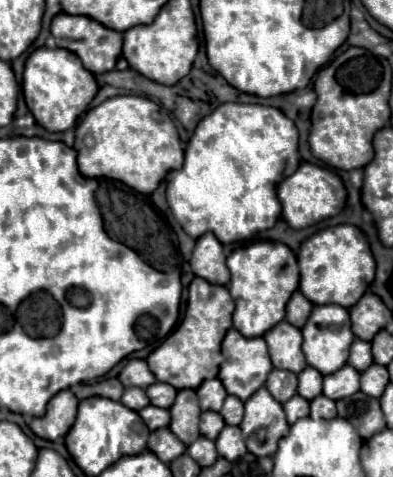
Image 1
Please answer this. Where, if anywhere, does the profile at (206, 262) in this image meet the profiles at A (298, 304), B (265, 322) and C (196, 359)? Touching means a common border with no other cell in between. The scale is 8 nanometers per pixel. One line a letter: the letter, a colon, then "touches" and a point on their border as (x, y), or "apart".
A: apart
B: touches (228, 269)
C: touches (210, 282)

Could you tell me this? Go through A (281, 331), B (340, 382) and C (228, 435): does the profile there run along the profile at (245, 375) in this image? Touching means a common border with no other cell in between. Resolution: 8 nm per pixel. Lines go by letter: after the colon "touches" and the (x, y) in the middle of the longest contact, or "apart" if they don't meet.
A: touches (268, 352)
B: apart
C: apart

